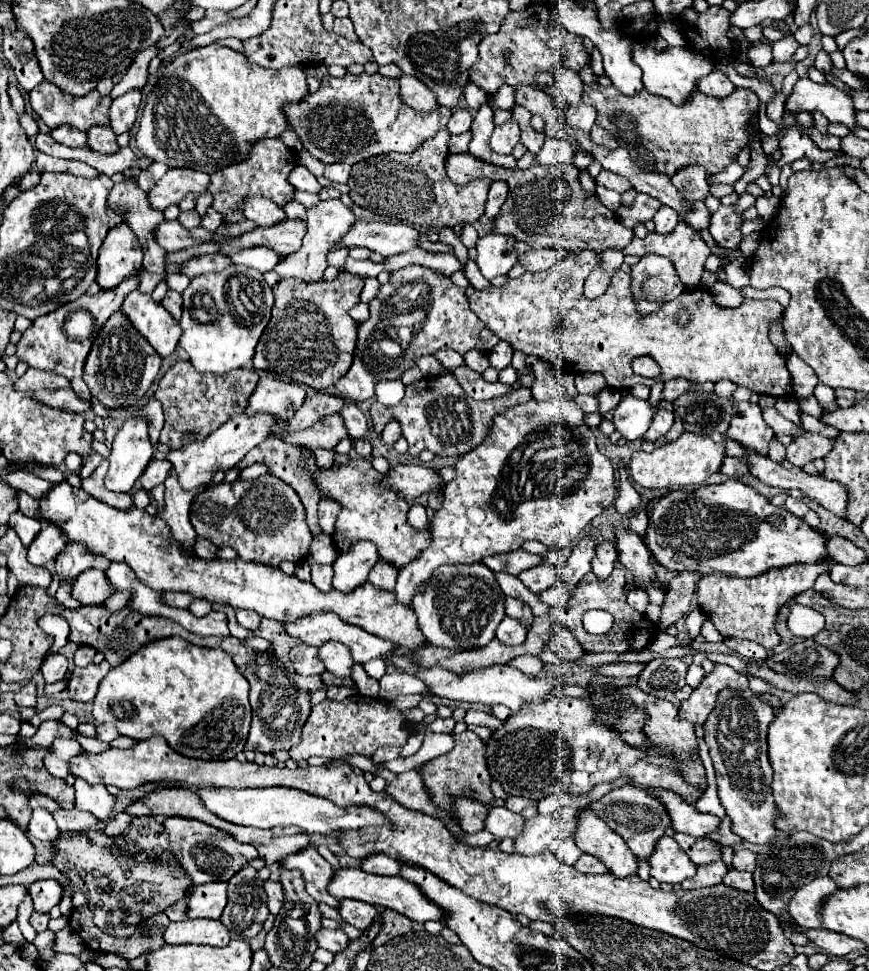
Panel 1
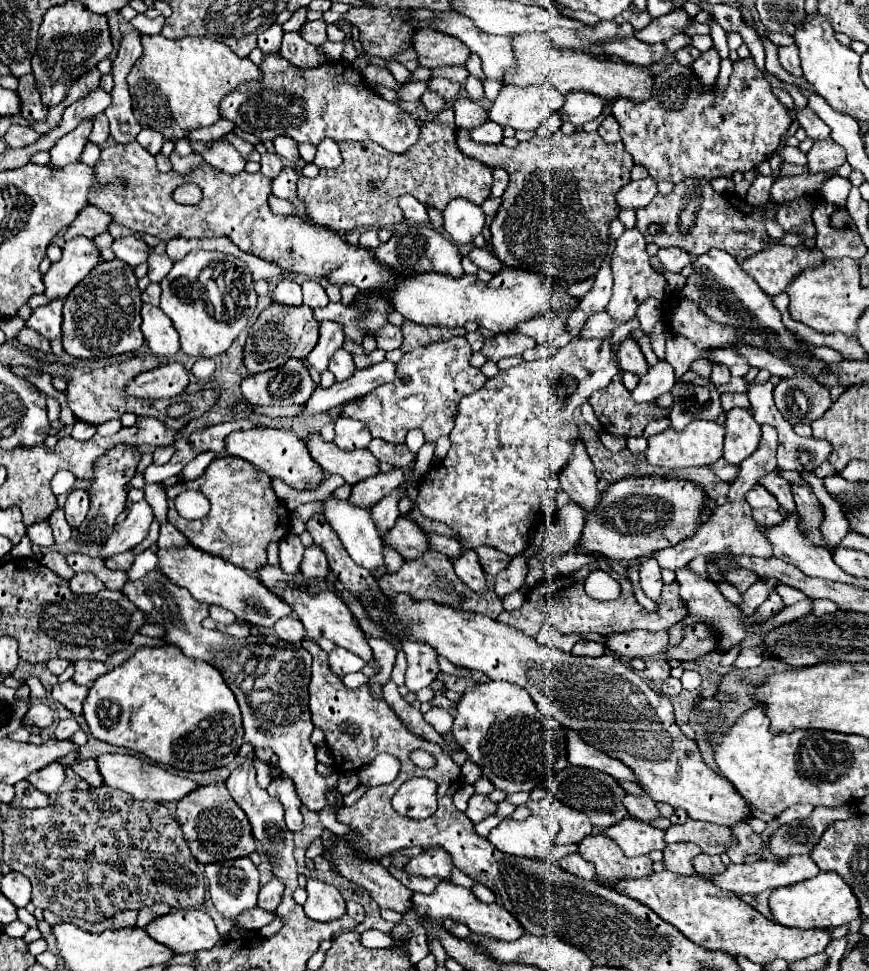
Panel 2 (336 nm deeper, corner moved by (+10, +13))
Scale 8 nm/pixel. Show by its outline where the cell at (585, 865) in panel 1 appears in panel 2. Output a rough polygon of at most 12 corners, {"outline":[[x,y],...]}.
{"outline":[[579,852],[567,854],[559,866],[571,874],[593,880],[595,868]]}

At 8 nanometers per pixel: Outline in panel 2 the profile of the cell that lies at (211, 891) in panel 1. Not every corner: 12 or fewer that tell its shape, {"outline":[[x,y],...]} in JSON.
{"outline":[[165,902],[141,908],[137,926],[145,928],[151,920],[171,912]]}

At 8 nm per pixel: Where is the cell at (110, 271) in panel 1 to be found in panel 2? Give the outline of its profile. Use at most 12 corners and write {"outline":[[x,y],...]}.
{"outline":[[91,238],[63,246],[43,276],[45,296],[65,298],[101,264]]}

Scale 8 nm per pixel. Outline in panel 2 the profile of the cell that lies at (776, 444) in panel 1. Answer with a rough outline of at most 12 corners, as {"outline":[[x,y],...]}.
{"outline":[[779,474],[761,478],[787,512],[795,510],[791,484]]}

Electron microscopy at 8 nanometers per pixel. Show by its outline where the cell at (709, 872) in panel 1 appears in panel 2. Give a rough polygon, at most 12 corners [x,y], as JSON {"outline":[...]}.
{"outline":[[691,842],[667,844],[665,870],[693,876],[691,860],[701,848]]}

